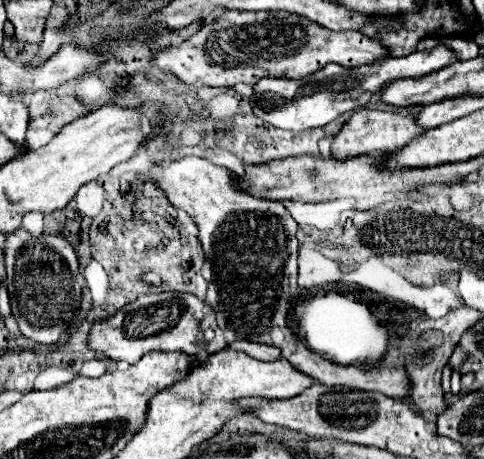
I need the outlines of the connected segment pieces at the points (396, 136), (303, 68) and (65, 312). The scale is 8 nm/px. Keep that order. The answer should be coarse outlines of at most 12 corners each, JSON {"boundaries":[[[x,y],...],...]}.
{"boundaries":[[[358,109],[332,159],[390,153],[420,135],[414,115]],[[224,11],[152,63],[234,87],[388,49],[288,11]],[[6,235],[12,315],[58,345],[82,303],[80,261],[62,237]]]}

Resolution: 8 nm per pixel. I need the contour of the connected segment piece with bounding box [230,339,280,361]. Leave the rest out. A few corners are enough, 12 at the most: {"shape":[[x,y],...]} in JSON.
{"shape":[[234,341],[230,347],[260,361],[276,361],[280,349],[246,341]]}

